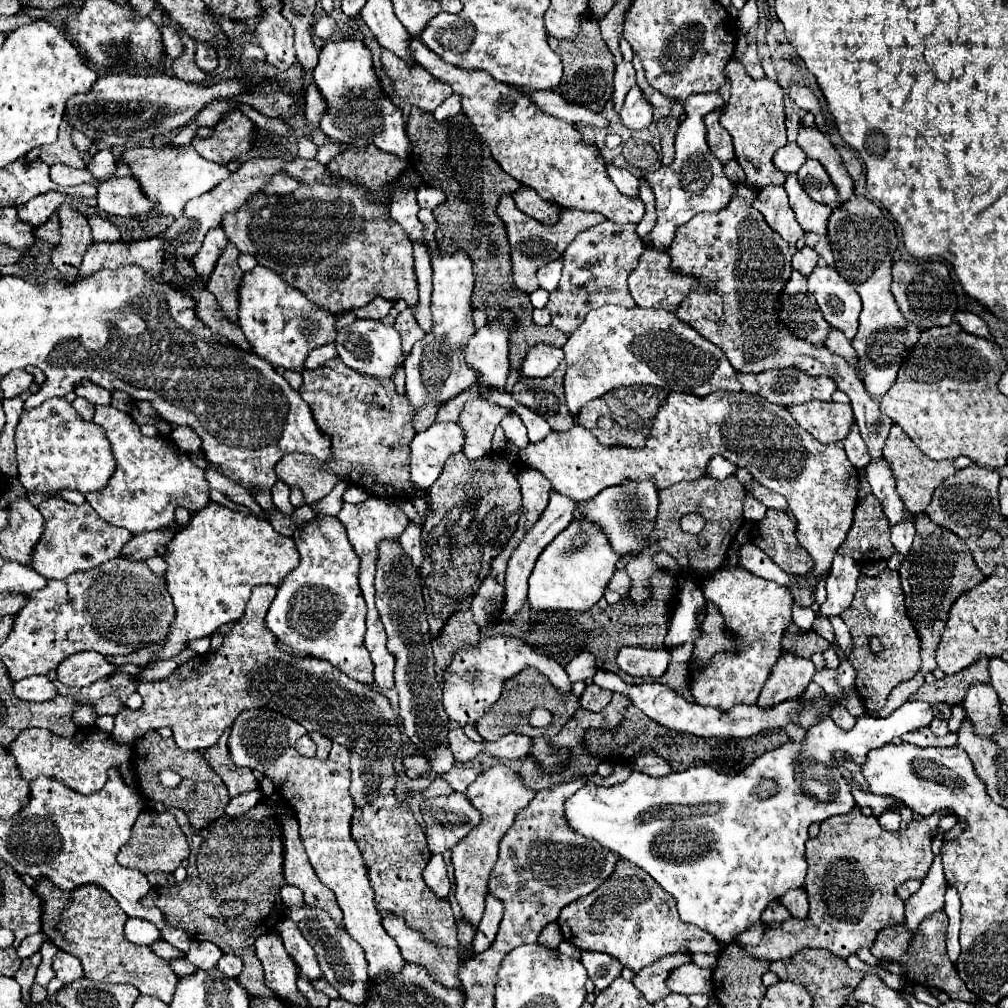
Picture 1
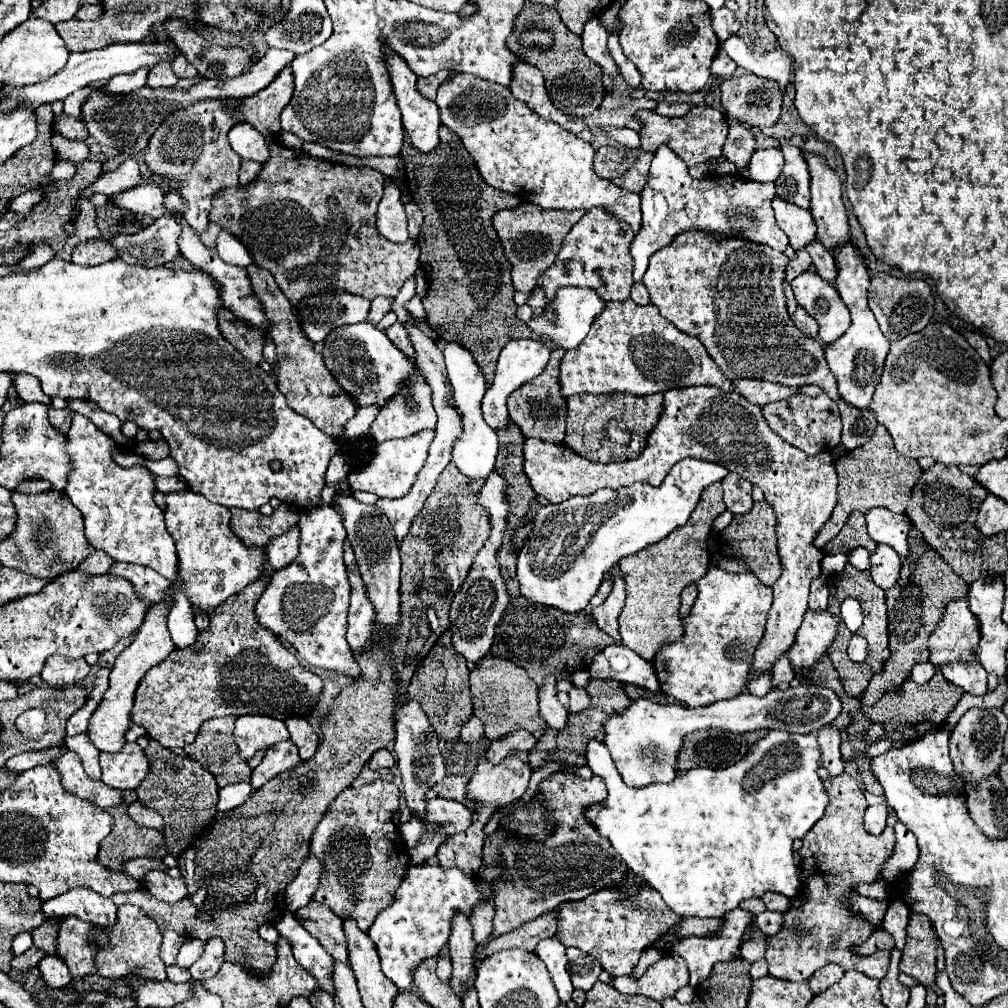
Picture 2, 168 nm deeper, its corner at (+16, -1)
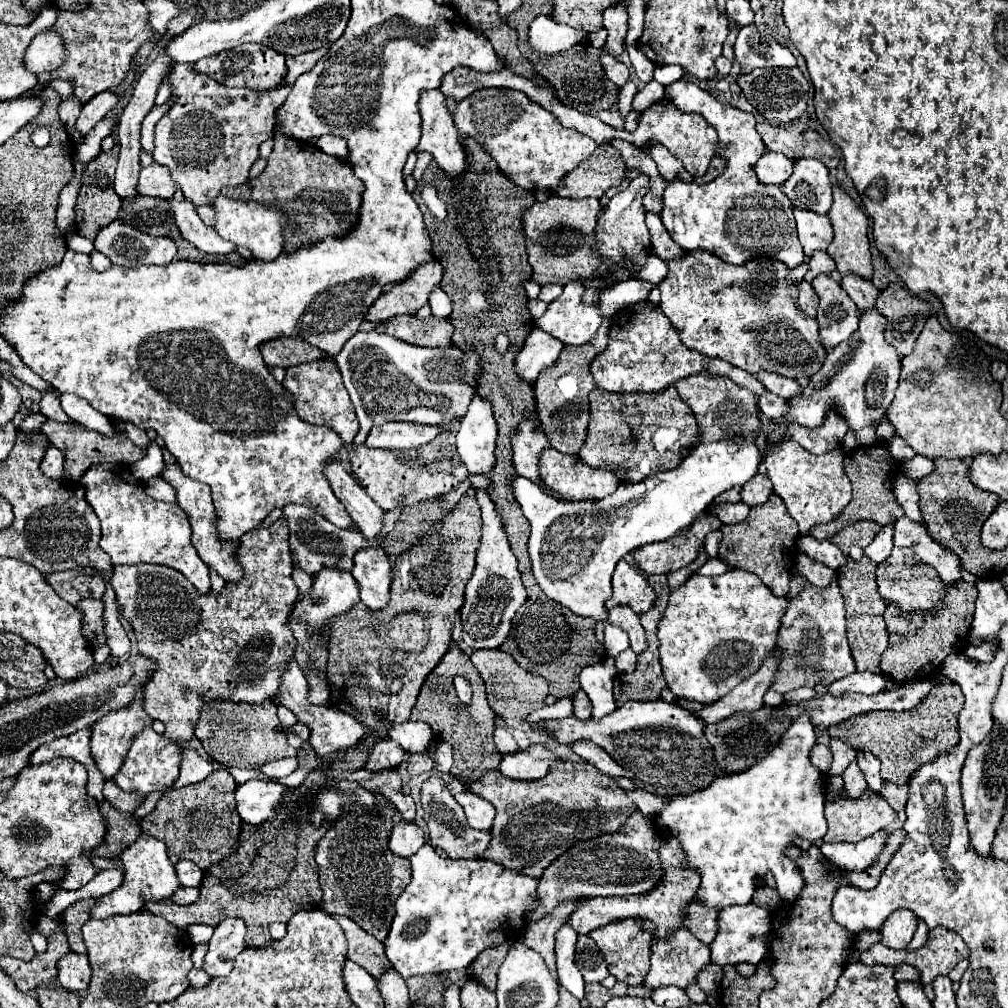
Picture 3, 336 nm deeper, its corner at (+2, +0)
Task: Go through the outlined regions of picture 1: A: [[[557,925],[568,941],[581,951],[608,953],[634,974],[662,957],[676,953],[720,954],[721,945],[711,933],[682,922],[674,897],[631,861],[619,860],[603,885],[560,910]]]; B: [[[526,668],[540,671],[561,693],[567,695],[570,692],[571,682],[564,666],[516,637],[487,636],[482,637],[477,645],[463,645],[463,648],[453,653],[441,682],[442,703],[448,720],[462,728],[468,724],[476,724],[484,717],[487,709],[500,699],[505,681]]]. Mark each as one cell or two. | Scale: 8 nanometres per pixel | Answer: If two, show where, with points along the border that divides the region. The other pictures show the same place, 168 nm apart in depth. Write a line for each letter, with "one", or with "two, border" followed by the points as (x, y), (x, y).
A: one
B: one

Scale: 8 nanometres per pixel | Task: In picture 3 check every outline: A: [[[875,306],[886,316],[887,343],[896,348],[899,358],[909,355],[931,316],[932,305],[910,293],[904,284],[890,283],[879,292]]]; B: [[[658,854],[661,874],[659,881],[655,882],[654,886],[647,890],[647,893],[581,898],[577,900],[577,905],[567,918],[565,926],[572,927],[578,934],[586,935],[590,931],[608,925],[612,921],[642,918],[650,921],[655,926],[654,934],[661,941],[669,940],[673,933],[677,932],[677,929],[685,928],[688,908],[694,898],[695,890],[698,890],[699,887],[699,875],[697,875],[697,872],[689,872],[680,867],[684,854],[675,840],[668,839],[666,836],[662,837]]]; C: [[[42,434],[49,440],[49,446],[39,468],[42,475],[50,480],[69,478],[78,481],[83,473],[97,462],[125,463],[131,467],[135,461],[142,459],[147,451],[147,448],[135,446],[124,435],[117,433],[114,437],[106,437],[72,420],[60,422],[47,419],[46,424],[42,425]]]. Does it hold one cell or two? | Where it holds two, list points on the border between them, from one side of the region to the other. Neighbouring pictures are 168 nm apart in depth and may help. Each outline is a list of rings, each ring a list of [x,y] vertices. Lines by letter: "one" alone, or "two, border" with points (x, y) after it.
A: one
B: one
C: two, border (49, 444), (53, 444), (63, 456), (62, 467), (65, 477)

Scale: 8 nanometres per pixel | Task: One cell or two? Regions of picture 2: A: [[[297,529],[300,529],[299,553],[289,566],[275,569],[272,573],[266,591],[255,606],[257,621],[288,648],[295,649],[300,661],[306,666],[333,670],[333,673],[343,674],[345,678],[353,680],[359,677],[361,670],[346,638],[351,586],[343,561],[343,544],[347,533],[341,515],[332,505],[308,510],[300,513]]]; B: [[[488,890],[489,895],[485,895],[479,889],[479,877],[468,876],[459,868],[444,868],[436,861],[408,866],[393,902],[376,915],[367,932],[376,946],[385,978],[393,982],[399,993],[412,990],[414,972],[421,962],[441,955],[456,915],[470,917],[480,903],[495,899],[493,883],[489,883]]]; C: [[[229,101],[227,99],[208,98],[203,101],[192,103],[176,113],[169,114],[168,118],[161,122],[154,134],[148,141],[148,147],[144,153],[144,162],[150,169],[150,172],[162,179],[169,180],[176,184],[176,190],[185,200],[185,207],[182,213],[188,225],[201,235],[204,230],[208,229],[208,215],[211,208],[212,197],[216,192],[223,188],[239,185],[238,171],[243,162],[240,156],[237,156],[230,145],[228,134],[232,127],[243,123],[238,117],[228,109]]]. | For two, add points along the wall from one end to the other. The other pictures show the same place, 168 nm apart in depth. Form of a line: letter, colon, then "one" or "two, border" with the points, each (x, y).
A: one
B: one
C: one

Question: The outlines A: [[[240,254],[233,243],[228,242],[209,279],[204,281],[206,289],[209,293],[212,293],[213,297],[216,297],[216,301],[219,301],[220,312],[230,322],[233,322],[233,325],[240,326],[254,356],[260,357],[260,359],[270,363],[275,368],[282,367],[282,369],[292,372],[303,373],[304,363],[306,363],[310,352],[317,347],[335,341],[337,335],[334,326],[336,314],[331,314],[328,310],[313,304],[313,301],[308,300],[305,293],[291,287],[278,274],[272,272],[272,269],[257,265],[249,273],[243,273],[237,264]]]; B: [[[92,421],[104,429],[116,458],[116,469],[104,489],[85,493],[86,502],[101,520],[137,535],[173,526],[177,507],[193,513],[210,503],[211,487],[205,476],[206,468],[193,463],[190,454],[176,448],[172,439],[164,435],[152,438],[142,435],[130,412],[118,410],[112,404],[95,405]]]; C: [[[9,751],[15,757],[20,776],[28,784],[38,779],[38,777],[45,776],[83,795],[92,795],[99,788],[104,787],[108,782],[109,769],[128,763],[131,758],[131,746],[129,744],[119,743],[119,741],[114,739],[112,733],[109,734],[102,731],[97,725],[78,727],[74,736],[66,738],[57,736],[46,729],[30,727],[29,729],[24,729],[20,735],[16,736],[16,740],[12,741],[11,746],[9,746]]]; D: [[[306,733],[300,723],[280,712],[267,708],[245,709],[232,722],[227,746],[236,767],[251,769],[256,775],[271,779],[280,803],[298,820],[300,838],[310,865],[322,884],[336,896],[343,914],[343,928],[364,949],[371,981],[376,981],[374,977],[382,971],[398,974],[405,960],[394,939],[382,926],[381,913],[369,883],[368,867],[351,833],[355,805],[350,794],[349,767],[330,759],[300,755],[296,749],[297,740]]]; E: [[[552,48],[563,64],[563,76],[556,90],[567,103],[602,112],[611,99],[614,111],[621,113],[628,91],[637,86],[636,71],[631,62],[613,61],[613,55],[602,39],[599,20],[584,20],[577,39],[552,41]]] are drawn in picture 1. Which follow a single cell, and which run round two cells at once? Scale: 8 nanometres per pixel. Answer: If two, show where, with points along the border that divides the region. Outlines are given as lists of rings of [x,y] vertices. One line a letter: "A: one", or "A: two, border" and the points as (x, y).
A: two, border (243, 273), (240, 276), (238, 288), (239, 304), (236, 313), (239, 325)
B: one
C: one
D: one
E: two, border (616, 63), (614, 65), (611, 98)

